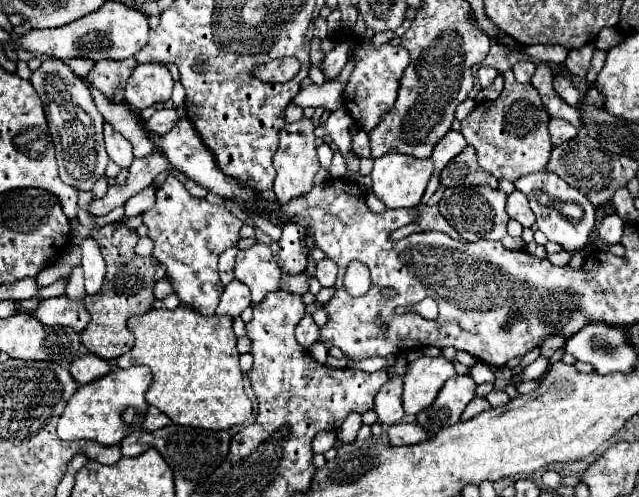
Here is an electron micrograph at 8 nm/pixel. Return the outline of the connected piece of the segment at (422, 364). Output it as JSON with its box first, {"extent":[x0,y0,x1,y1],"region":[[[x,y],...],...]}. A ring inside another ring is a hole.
{"extent":[402,356,456,414],"region":[[[420,356],[414,362],[410,362],[404,374],[402,394],[402,406],[406,414],[418,414],[420,410],[428,408],[438,396],[444,382],[452,376],[456,376],[454,364],[442,356]]]}

